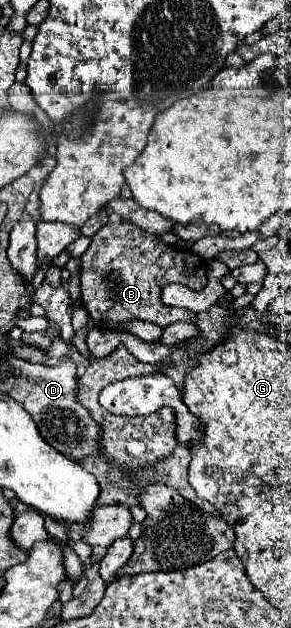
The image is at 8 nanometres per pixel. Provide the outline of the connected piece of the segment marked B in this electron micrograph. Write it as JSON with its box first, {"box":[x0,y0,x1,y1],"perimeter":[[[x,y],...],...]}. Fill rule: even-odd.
{"box":[81,221,209,331],"perimeter":[[[129,221],[117,225],[107,223],[93,235],[89,249],[81,255],[81,301],[95,327],[105,331],[121,331],[121,325],[129,321],[149,321],[159,327],[175,321],[193,323],[197,319],[195,313],[165,305],[161,293],[169,283],[181,283],[193,291],[201,291],[207,283],[207,269],[209,263],[199,259],[199,255],[189,249],[171,247]]]}

